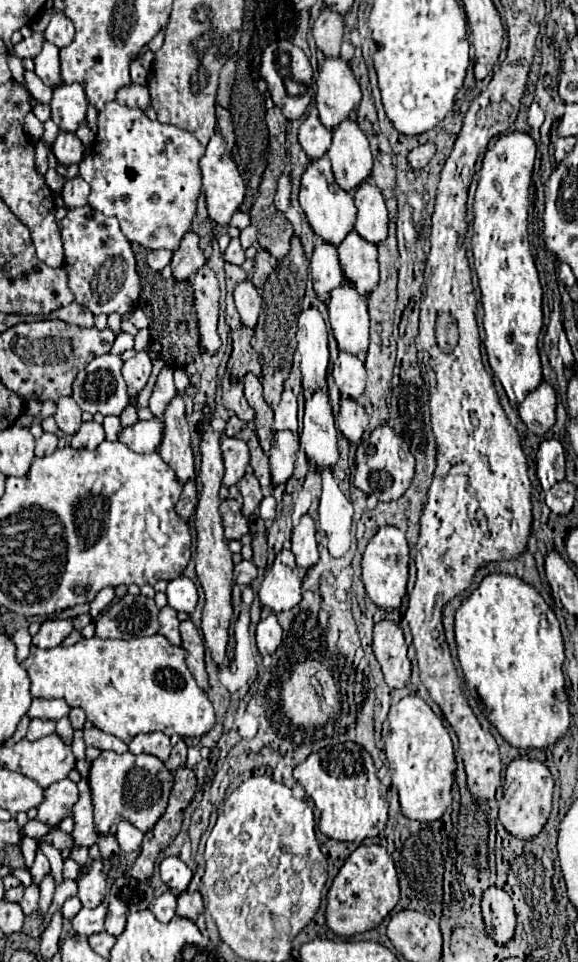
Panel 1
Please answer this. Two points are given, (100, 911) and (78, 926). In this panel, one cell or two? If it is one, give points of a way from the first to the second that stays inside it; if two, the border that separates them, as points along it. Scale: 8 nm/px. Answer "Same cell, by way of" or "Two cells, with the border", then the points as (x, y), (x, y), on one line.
Same cell, by way of (82, 921)

